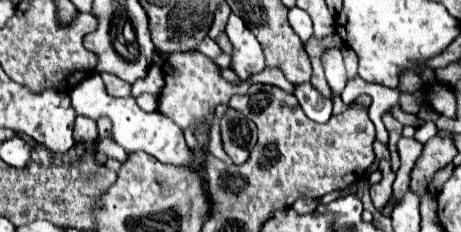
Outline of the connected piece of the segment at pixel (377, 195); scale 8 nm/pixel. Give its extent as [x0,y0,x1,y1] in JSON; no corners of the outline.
[370,160,396,210]

